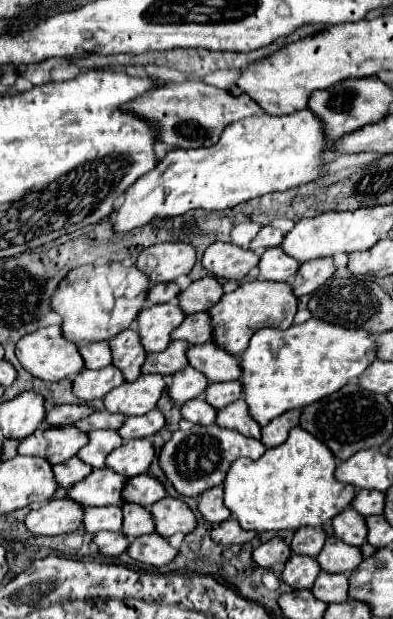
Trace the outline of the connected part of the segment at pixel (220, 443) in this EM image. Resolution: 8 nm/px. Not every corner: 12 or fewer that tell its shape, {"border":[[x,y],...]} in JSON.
{"border":[[210,424],[178,430],[160,452],[160,468],[184,496],[224,482],[240,456],[266,446]]}

